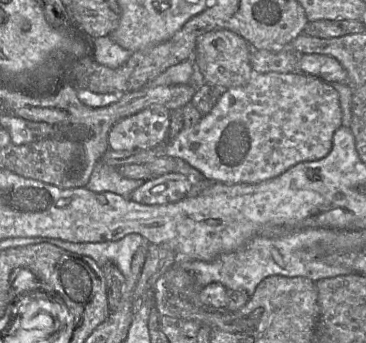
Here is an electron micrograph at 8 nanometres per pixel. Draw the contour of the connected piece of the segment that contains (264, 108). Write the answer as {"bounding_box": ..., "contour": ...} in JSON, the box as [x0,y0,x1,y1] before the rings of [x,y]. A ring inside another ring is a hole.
{"bounding_box":[101,70,341,184],"contour":[[[253,70],[247,84],[223,90],[210,113],[203,116],[195,126],[183,127],[172,140],[165,140],[146,150],[115,151],[108,148],[101,160],[118,168],[128,164],[146,164],[156,158],[168,156],[185,161],[211,182],[257,184],[281,175],[300,162],[327,156],[332,148],[333,134],[341,126],[339,94],[330,83],[302,72],[258,73]]]}

